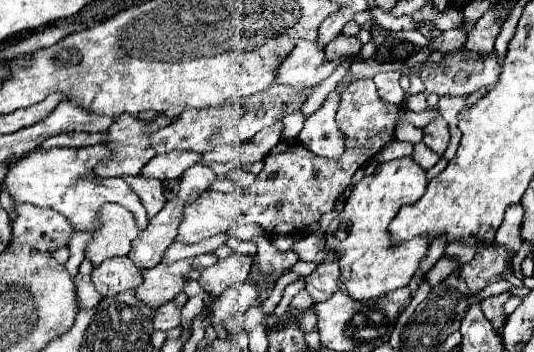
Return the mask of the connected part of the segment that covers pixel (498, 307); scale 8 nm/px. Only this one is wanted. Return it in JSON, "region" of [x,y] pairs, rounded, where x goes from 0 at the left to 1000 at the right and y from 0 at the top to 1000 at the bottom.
{"region":[[[940,830],[929,841],[918,841],[906,852],[906,892],[914,898],[914,909],[921,909],[921,926],[929,938],[940,938],[948,898],[944,898],[944,864],[959,847],[955,830]]]}

